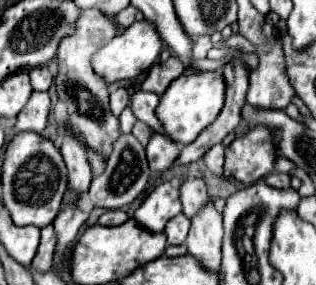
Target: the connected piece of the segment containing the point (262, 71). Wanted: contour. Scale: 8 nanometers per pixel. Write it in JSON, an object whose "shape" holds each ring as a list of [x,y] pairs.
{"shape":[[[232,34],[228,40],[216,42],[216,46],[240,48],[242,52],[258,52],[260,66],[256,70],[250,70],[248,102],[252,106],[284,110],[292,102],[296,94],[288,84],[288,74],[284,74],[284,52],[276,38],[274,44],[266,48],[254,48],[244,36]]]}

